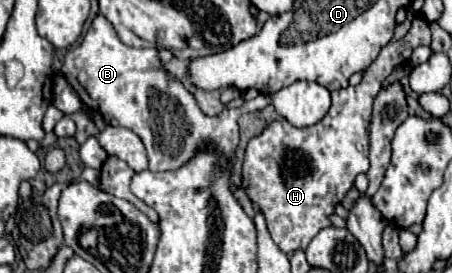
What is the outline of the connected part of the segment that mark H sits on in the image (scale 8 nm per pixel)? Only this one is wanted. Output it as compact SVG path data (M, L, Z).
M422 16L414 18L414 28L406 38L382 48L380 56L366 68L364 80L358 86L332 92L332 106L320 122L296 128L284 118L274 120L260 136L250 140L244 156L242 188L266 214L272 240L286 256L292 256L296 250L306 250L310 240L322 228L332 226L330 216L354 186L354 178L368 172L372 102L392 70L406 62L402 54L422 44L416 34L420 20Z

